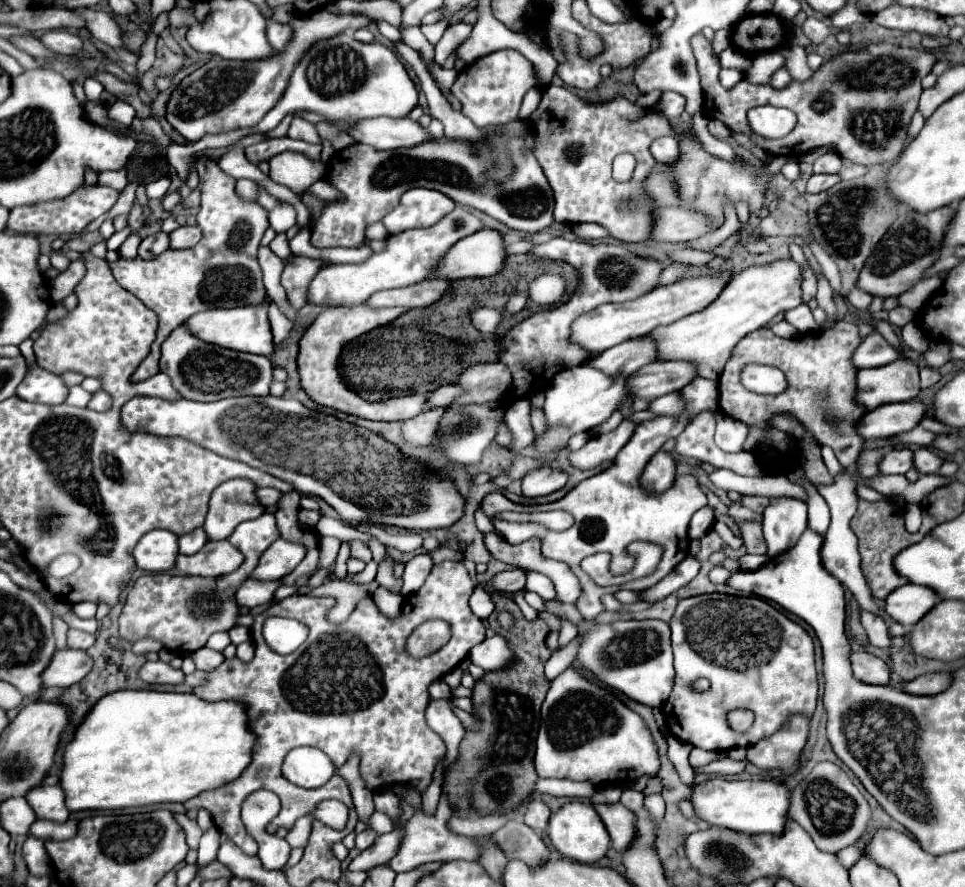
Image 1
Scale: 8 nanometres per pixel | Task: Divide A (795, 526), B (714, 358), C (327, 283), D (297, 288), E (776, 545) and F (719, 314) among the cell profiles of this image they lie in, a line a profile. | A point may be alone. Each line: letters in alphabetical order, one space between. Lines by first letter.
A E
B F
C
D

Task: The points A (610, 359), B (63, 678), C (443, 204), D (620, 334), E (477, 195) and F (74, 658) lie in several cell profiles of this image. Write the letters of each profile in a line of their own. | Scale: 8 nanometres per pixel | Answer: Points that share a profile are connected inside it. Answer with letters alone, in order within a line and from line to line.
A
B F
C
D
E

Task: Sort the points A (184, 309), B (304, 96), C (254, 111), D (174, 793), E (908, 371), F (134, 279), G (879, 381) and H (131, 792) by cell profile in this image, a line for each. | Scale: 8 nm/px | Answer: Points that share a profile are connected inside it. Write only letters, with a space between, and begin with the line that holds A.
A F
B
C
D H
E G

